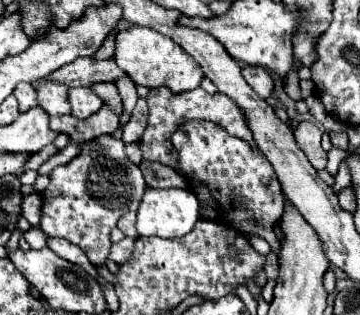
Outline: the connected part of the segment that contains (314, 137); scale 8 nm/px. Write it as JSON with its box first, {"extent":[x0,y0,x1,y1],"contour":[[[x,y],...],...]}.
{"extent":[295,120,327,168],"contour":[[[307,120],[299,122],[299,126],[295,128],[295,140],[315,168],[325,168],[327,152],[321,148],[321,130],[317,124]]]}

